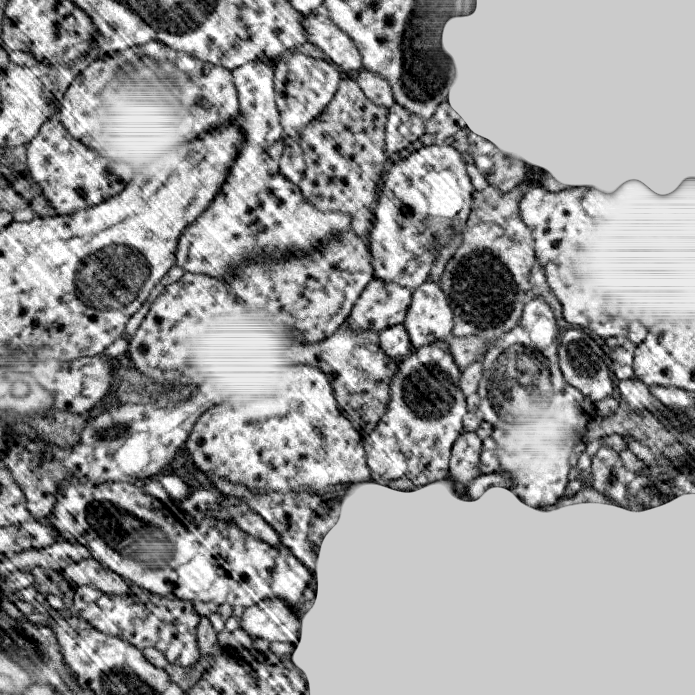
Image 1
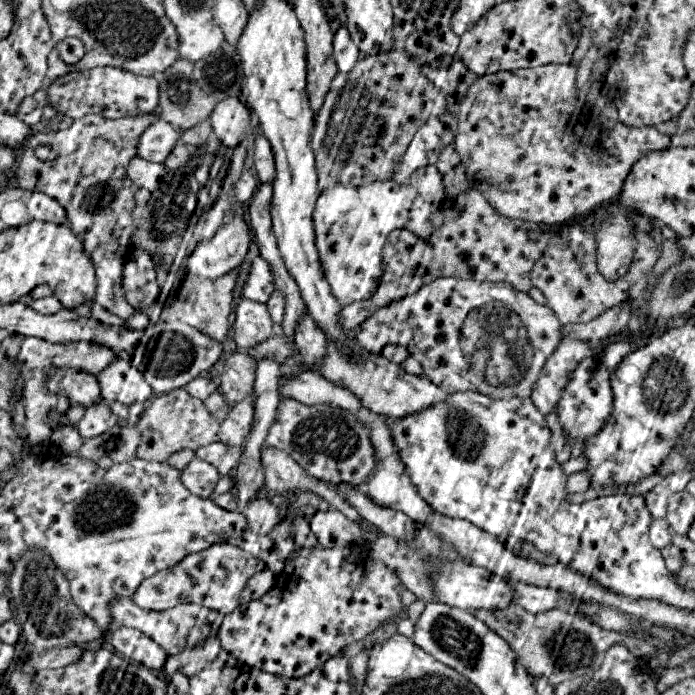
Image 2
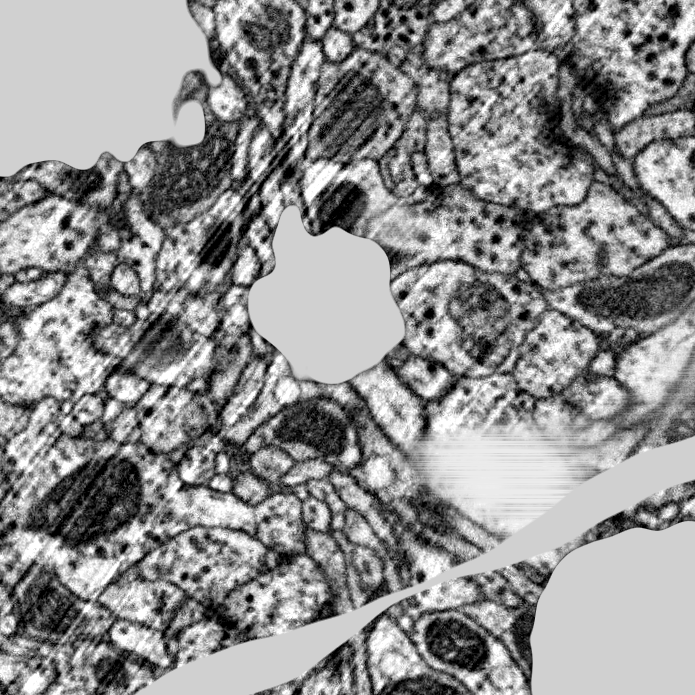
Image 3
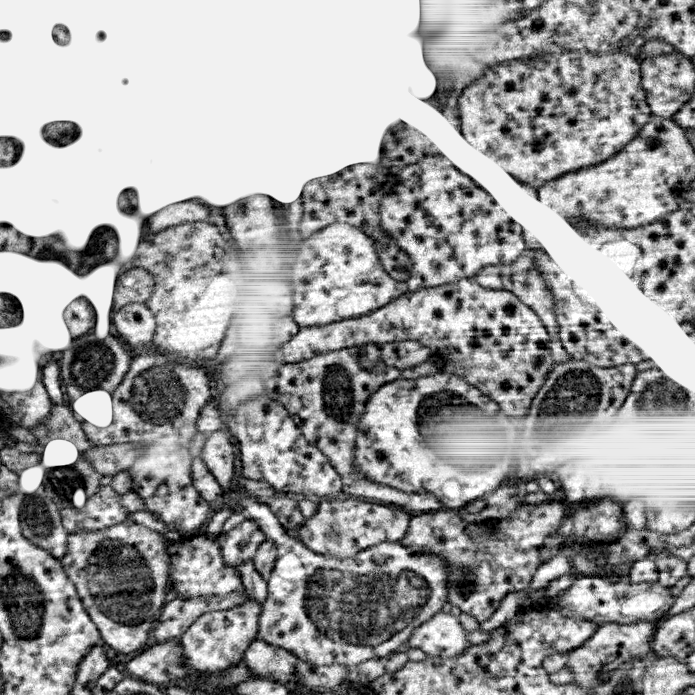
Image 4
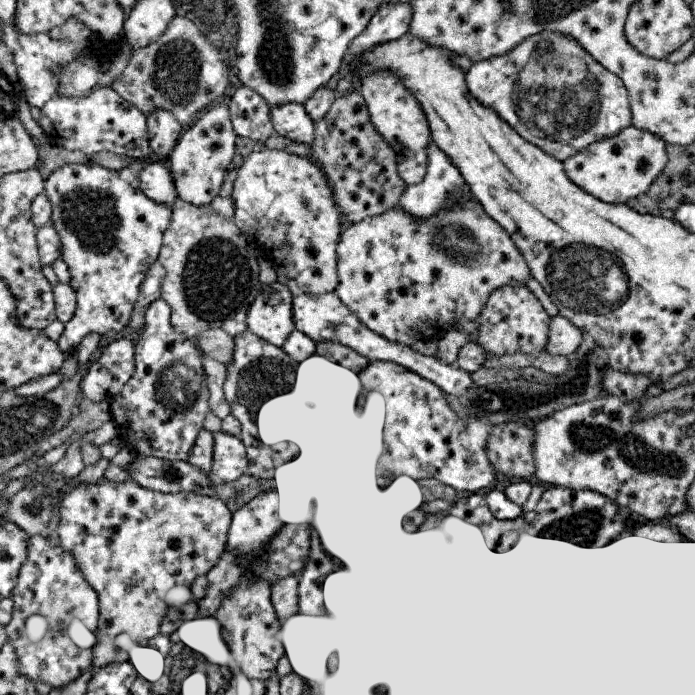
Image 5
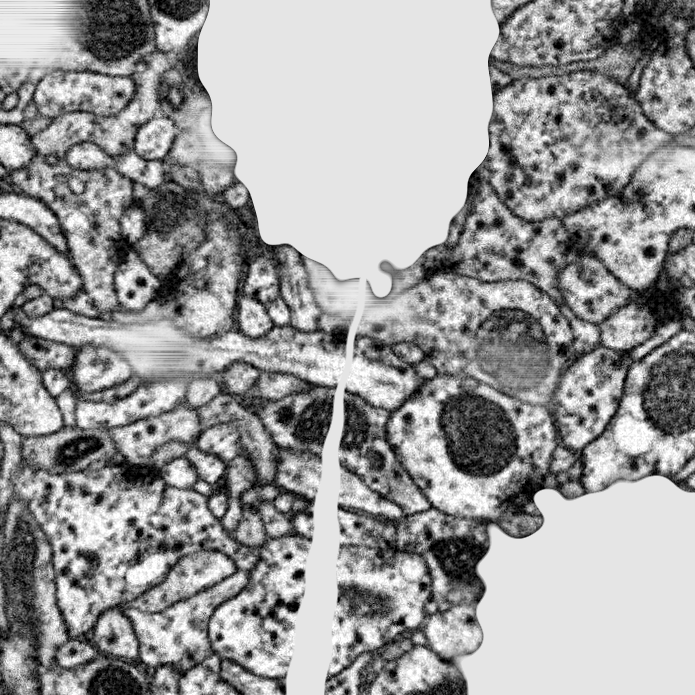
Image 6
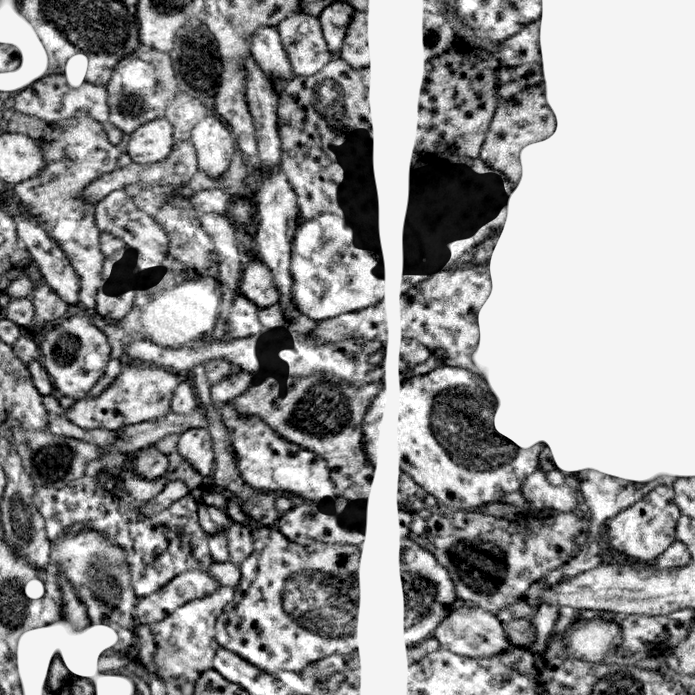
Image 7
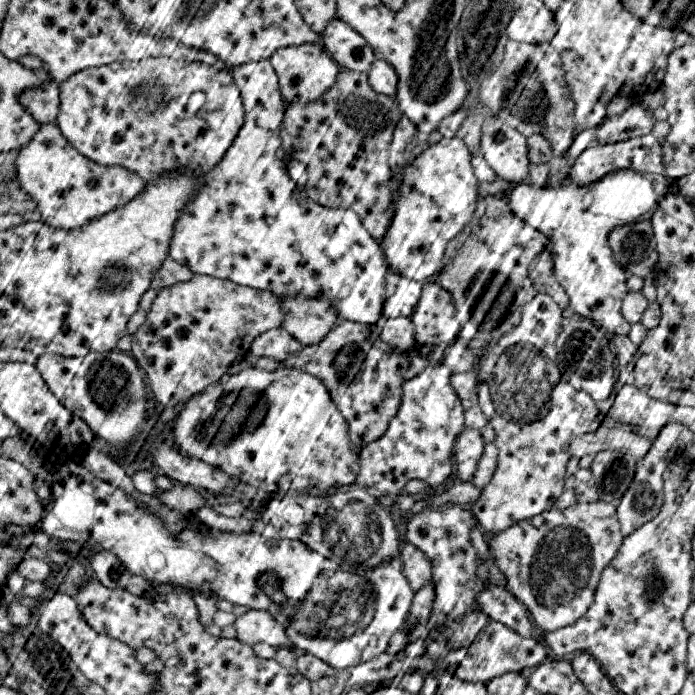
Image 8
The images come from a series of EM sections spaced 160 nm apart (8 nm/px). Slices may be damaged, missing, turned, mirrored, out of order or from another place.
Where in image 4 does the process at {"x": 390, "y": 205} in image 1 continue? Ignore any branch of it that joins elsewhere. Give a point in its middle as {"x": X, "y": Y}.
{"x": 249, "y": 213}

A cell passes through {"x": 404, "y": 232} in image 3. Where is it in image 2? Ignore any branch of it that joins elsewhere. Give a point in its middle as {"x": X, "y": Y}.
{"x": 474, "y": 243}

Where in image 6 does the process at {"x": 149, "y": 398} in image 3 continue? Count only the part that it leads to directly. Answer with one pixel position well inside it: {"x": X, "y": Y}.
{"x": 136, "y": 439}

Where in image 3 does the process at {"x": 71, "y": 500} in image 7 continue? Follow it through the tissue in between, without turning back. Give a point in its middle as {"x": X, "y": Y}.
{"x": 88, "y": 512}

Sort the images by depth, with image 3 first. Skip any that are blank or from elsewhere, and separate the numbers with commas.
3, 2, 6, 7, 4, 8, 1, 5

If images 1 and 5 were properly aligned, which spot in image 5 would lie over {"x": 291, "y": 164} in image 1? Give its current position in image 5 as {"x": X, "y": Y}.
{"x": 403, "y": 164}

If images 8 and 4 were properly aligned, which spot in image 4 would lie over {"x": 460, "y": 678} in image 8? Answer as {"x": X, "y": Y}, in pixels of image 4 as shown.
{"x": 229, "y": 684}

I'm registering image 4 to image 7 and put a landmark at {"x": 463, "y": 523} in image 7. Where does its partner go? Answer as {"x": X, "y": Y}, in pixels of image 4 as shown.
{"x": 447, "y": 530}

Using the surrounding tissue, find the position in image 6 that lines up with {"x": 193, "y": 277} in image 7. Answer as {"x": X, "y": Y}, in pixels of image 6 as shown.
{"x": 210, "y": 277}

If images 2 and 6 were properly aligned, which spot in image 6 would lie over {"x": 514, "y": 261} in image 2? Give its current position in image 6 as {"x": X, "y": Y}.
{"x": 527, "y": 263}

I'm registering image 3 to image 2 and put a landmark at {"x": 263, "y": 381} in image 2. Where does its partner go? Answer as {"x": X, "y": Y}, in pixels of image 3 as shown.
{"x": 257, "y": 367}

